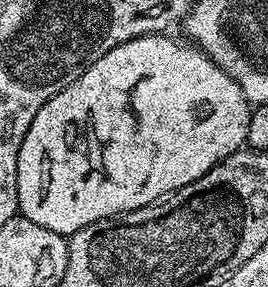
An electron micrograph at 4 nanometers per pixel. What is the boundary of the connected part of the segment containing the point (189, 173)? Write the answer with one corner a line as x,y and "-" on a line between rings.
166,33
142,35
139,39
108,49
108,53
100,57
100,61
96,61
83,75
76,77
72,85
60,89
60,93
56,93
56,97
52,97
40,109
40,113
36,113
20,145
18,158
18,210
25,219
36,221
36,225
44,225
44,229
52,229
67,237
75,235
80,229
96,221
111,219
113,215
122,215
125,211
135,211
149,203
157,203
159,199
166,198
173,191
179,191
184,185
192,185
192,181
204,177
204,173
208,173
217,163
224,161
245,144
252,104
244,97
242,87
236,85
236,81
232,81
232,77
228,77
228,73
217,67
197,46
186,41
177,43
168,36

